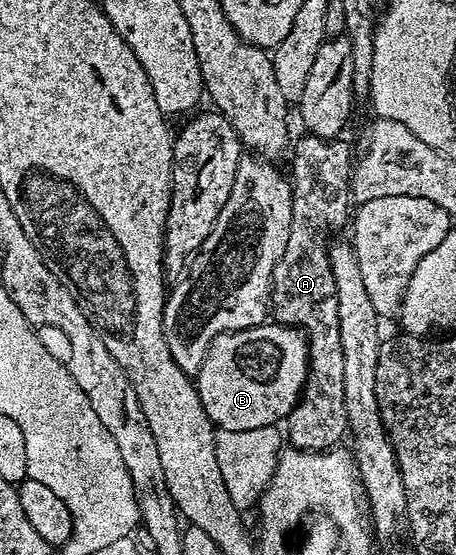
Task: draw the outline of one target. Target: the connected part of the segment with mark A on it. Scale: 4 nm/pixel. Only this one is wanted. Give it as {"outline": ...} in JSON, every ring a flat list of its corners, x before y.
{"outline":[[301,135,301,138,294,140,291,145,291,157,293,153,293,173,291,172,291,184,293,187,293,218,291,219,291,227,287,235,287,247,283,247,283,255,279,259,279,263,275,263,275,271,273,272,273,286,269,292,271,302,271,317,278,325,288,325,295,329,300,329,309,342,309,376,305,379,305,388,301,394,297,406,285,418,287,431,285,437,288,444,301,450,309,451,328,451,332,447,338,446,348,434,349,424,347,423,347,407,345,406,345,396,343,395,343,347,339,341,339,311,337,310,337,292,335,291,335,277,331,275,331,259,329,258,329,246,331,244,332,235,336,229,341,229,351,217,351,194,349,192,349,179,351,170,355,160,354,150,349,150,349,145,345,139,330,139,327,137,314,137,312,135]]}

